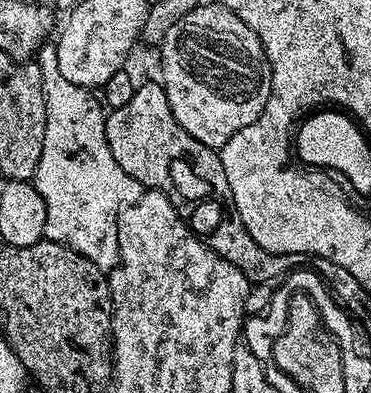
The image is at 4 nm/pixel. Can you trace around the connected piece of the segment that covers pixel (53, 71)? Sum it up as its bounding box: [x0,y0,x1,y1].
[34,43,142,270]

